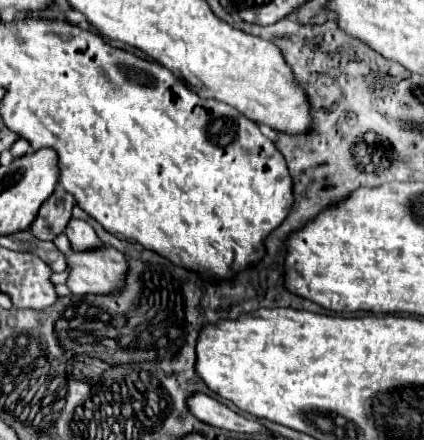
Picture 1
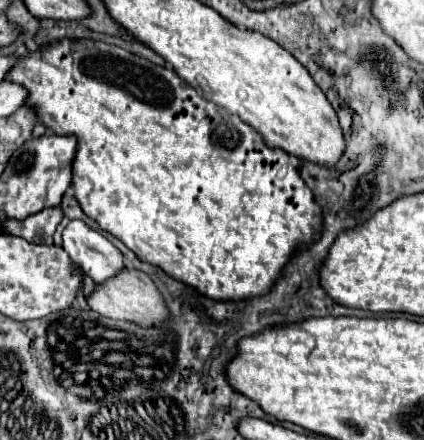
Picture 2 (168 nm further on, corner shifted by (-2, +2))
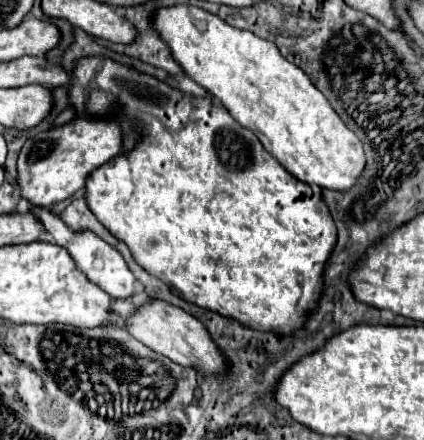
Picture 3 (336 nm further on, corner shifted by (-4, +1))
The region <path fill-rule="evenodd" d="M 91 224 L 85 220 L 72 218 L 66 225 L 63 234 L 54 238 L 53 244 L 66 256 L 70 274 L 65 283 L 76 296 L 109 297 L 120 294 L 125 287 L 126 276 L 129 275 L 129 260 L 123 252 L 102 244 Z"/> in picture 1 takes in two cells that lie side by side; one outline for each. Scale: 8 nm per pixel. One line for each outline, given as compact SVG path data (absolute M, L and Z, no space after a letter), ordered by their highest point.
M72 218L66 225L63 234L69 241L71 251L87 252L97 251L105 246L94 231L95 230L92 228L91 224L85 220Z
M58 234L53 244L66 256L70 274L65 284L71 290L71 295L109 297L120 294L124 290L125 279L129 275L129 260L123 252L108 246L103 246L97 251L74 252L71 251L69 241L64 234Z

